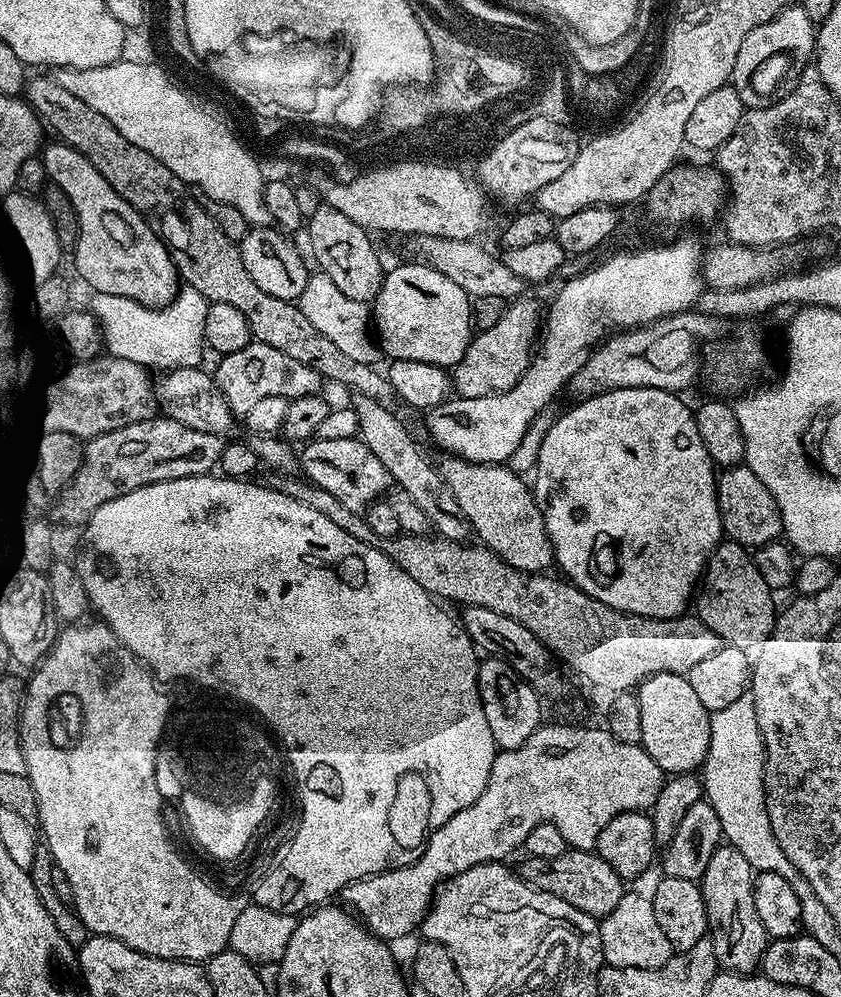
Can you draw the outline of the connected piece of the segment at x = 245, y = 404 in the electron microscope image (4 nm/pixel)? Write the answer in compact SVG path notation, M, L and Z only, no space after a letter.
M253 339L242 350L223 357L219 362L220 369L216 372L220 379L219 387L240 414L247 414L250 406L262 402L262 398L267 396L284 396L288 400L297 400L299 396L315 396L321 391L322 378L315 368L298 362L298 358L290 358L290 354L282 350L274 350L274 346L263 344L261 340Z

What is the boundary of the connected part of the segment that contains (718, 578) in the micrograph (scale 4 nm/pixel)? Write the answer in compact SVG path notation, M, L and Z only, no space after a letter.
M725 539L707 553L707 558L708 566L704 569L695 601L698 619L714 630L725 645L745 650L751 649L751 644L752 647L759 645L776 627L778 608L776 612L776 604L772 601L774 589L766 586L762 574L758 574L753 553L743 544Z

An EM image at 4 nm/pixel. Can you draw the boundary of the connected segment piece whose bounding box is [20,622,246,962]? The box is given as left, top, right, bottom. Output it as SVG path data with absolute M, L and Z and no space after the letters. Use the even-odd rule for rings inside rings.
M103 622L88 623L68 626L72 628L66 629L65 632L63 629L52 651L39 665L40 673L32 681L29 679L26 684L26 703L23 705L20 718L20 741L26 754L27 778L33 784L40 806L39 827L42 832L44 828L45 834L48 835L46 847L52 852L59 875L69 880L65 881L72 890L74 911L89 933L120 940L126 946L141 952L143 956L157 956L163 960L207 962L211 956L217 956L228 948L230 930L234 930L234 922L245 908L245 901L223 891L212 892L212 888L204 888L204 884L200 884L200 880L196 880L196 876L192 876L192 872L188 872L188 868L184 868L184 864L180 864L180 860L172 856L172 848L168 848L168 840L164 840L164 828L160 828L160 812L156 812L156 792L152 792L152 784L148 784L148 776L152 776L152 747L156 744L156 732L160 732L160 720L164 720L164 700L156 696L156 688L148 684L148 676L144 676L144 672L140 672L140 668L132 664L132 656L128 656L128 652L124 652L124 648L116 644L109 625ZM64 696L73 696L80 703L80 712L84 715L84 737L77 748L63 748L60 745L60 715L64 712Z

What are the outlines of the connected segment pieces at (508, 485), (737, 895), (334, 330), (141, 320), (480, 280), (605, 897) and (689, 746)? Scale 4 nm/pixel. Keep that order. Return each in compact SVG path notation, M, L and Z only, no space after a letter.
M444 458L438 464L440 477L454 494L460 514L468 521L479 543L495 552L508 567L529 574L544 574L553 567L552 543L544 529L529 485L504 464L470 464L459 458Z
M721 846L716 849L706 874L699 881L708 915L708 931L714 946L716 963L723 971L736 972L740 976L755 973L761 967L764 951L770 937L758 918L758 906L754 906L754 871L738 849Z
M313 271L307 280L306 290L300 296L300 309L306 318L313 323L314 328L320 334L326 335L342 354L354 358L354 362L363 364L379 365L382 360L382 349L379 341L372 333L372 310L368 304L358 302L357 299L347 298L338 286L331 281L330 276L325 272Z
M199 287L187 288L166 308L147 308L125 296L99 293L91 301L90 308L100 322L107 351L113 356L138 362L149 370L201 367L206 353L204 335L210 301Z
M421 236L419 259L429 264L438 274L446 274L450 282L462 286L462 290L469 298L502 298L513 301L521 295L526 288L525 281L519 280L506 266L506 262L499 255L487 252L476 240L451 240L450 238L438 238L437 236Z
M569 850L553 860L528 856L525 861L525 864L518 868L519 879L538 890L554 894L554 898L562 898L562 902L570 902L570 906L597 918L609 916L614 906L622 902L626 891L625 881L612 869L610 862L597 856L595 851Z
M654 674L638 689L642 710L640 744L666 774L692 774L703 765L711 740L711 715L694 695L687 675Z

